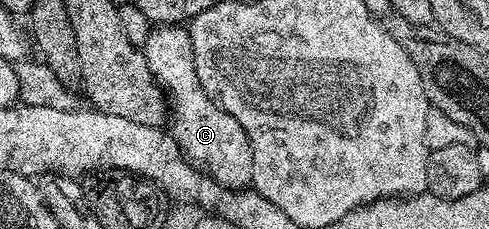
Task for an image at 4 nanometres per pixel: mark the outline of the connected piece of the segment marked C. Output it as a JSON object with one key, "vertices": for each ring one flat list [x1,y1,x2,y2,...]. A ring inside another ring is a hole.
{"vertices":[[163,23,152,29,155,30,148,35,147,42,142,42,141,48,151,73,173,102,173,116,169,121,171,136,181,147,187,160,196,167,202,167,217,184,229,189,250,186,253,167,251,144,241,123,237,123,233,115,219,108,203,92,193,63,190,32,175,23]]}

